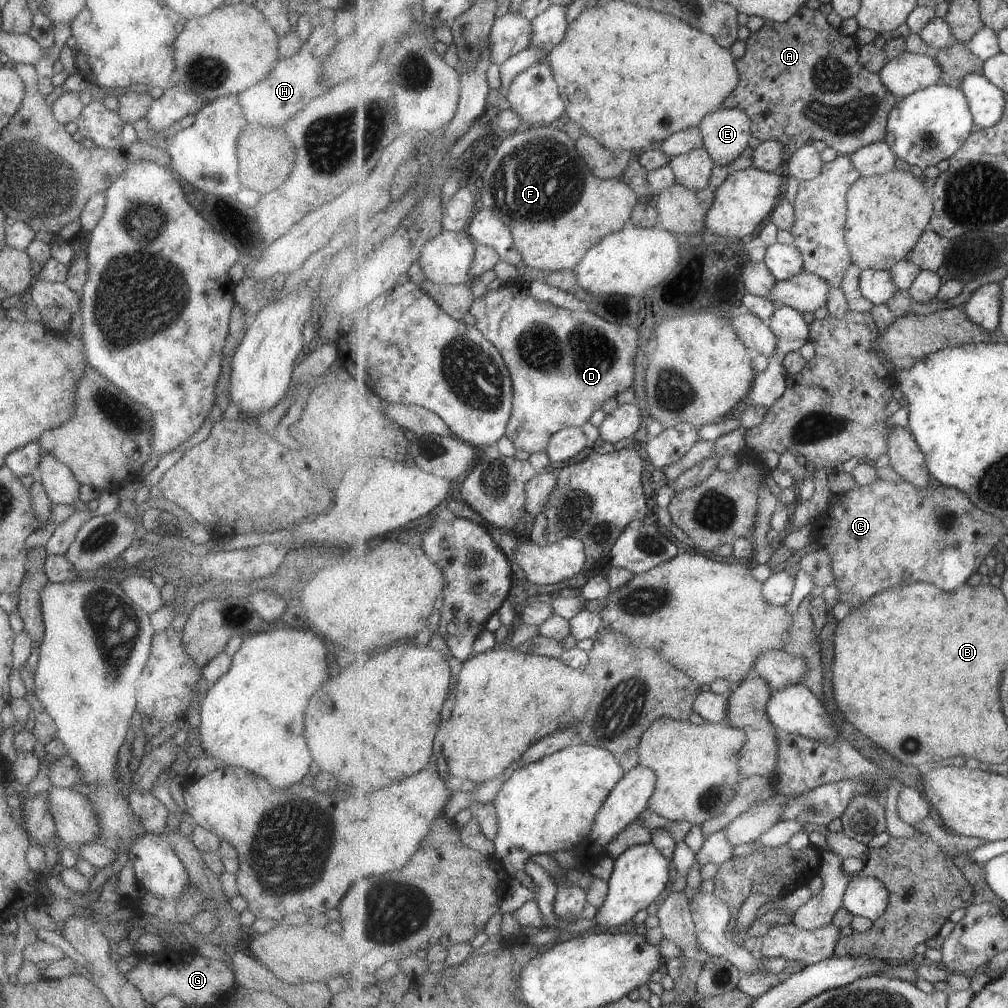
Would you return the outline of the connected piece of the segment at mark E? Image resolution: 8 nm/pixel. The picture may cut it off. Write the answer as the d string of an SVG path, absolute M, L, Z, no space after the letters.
M725 106L711 112L701 122L705 148L719 166L733 164L747 148L751 140L752 120L741 109Z

